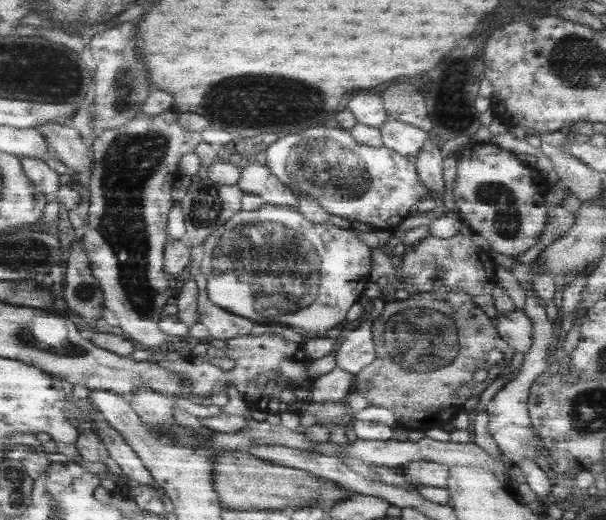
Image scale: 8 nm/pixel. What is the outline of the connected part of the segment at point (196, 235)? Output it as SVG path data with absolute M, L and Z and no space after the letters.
M194 178L188 188L188 193L182 199L181 205L186 212L188 231L183 240L190 246L204 246L208 238L226 223L243 211L243 199L246 192L239 185L226 185L214 181L212 178Z

